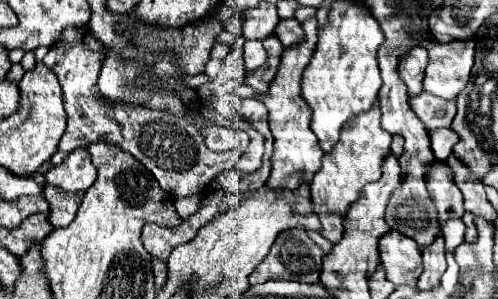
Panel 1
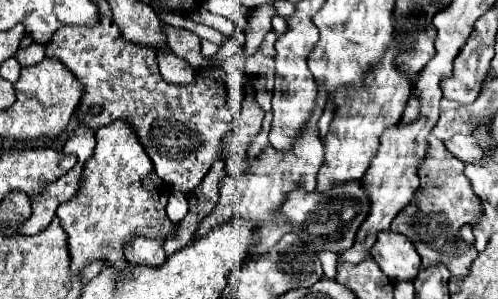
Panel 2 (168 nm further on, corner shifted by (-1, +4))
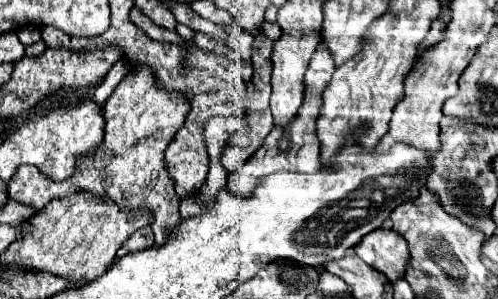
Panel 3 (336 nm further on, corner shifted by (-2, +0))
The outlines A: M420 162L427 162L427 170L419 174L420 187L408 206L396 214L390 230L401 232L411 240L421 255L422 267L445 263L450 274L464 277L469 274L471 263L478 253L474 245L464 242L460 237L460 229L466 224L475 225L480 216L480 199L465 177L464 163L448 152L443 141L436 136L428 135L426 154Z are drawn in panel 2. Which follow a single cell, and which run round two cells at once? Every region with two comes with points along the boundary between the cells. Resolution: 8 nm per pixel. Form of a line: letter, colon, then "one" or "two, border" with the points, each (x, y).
A: one

